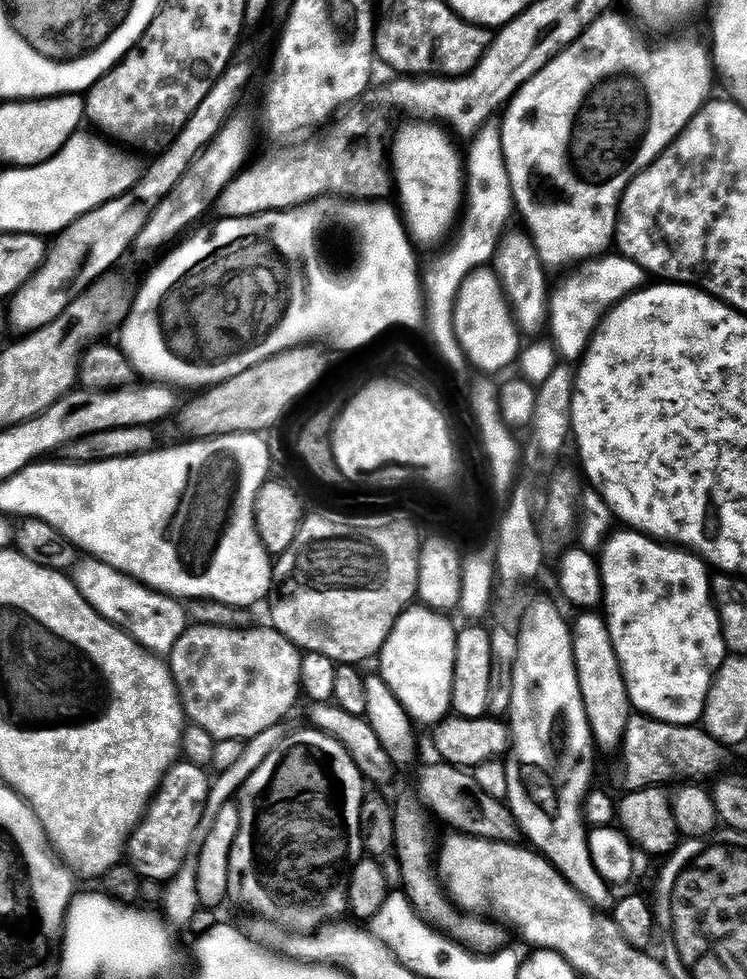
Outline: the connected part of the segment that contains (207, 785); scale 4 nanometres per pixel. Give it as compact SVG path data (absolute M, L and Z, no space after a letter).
M177 762L164 776L160 789L156 791L148 805L148 811L144 813L144 819L128 839L126 849L133 870L145 881L173 880L189 863L213 783L208 774L205 769L193 764Z

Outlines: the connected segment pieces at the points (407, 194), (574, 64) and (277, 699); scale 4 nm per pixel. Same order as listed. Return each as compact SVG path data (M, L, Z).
M424 123L428 124L404 124L397 130L392 140L392 168L390 164L394 192L400 195L404 211L402 224L417 245L447 241L448 231L457 227L466 200L466 164L461 149L456 149L457 141L448 137L439 123Z
M616 15L599 16L569 48L558 53L543 70L534 74L534 78L530 78L530 82L522 85L515 96L508 101L506 111L503 113L504 120L502 119L500 124L502 150L506 158L514 208L518 216L520 214L524 219L523 227L535 240L540 260L548 270L571 269L573 266L579 266L605 255L613 247L616 239L616 218L620 214L620 199L624 197L624 191L643 168L649 168L678 139L682 130L699 114L700 109L713 95L713 57L707 47L704 49L700 44L664 44L661 48L651 48L650 45L636 40L635 30L622 17Z
M196 624L184 629L182 638L172 647L170 667L180 692L184 715L191 723L202 726L206 734L217 740L252 740L275 724L284 724L287 716L302 700L300 686L300 661L302 652L288 641L278 629L223 628L220 624Z

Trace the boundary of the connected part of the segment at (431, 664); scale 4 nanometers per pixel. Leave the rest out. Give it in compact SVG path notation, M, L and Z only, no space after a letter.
M413 606L400 615L394 630L380 647L378 674L390 686L398 702L407 710L417 725L436 724L452 712L452 687L454 686L454 654L456 653L457 625L452 625L447 615L432 608Z

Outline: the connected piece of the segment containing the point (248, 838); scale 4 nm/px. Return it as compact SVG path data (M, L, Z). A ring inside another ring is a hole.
M309 730L310 732L296 732L288 734L285 739L271 750L266 760L241 785L238 793L238 807L240 809L240 821L238 822L238 832L234 838L234 844L230 850L230 872L228 878L228 895L232 900L236 899L244 908L249 908L252 912L257 912L260 916L265 916L272 924L277 924L280 928L285 928L288 932L308 932L315 933L317 930L331 925L339 916L347 917L348 910L348 877L352 871L352 865L357 864L365 855L362 834L360 833L360 823L358 814L364 805L366 787L364 788L365 773L354 766L350 754L338 743L333 736L328 736L319 730Z

